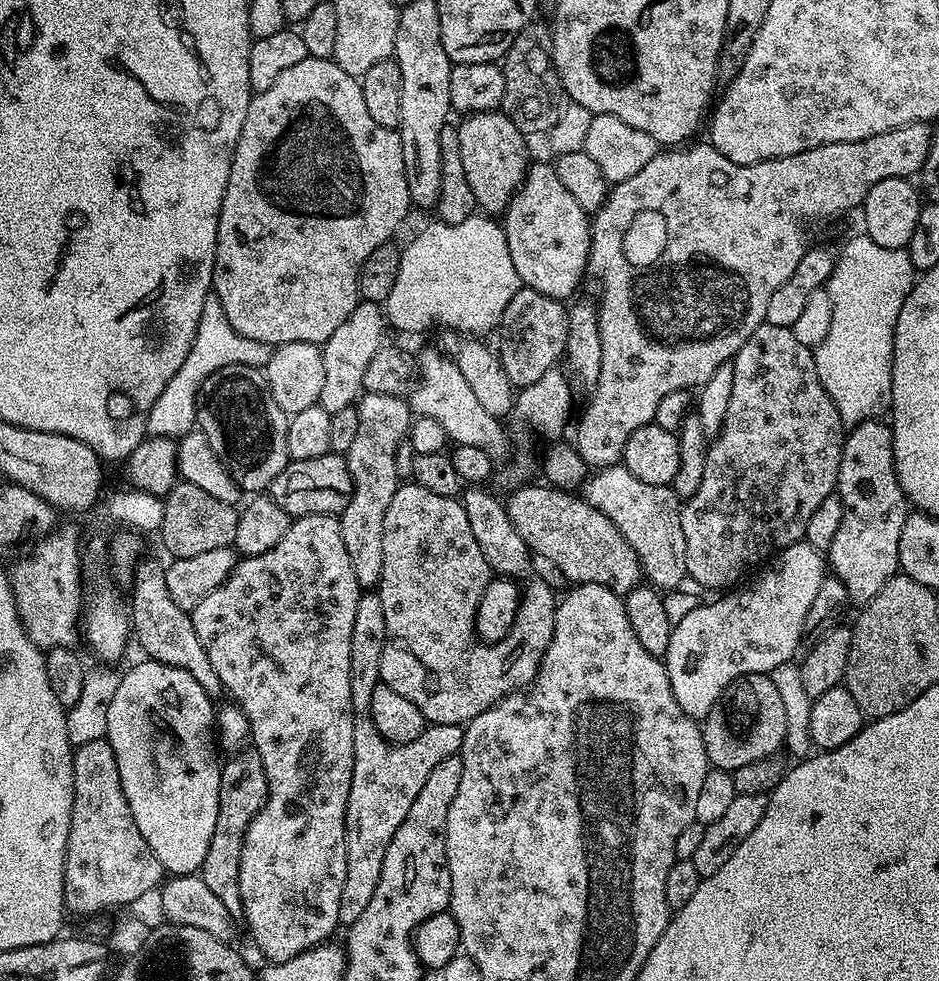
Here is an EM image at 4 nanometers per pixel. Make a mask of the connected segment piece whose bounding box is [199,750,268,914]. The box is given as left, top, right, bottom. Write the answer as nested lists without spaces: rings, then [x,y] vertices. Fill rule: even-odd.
[[[244,750],[233,760],[225,759],[220,770],[220,793],[218,794],[218,822],[214,822],[214,838],[210,838],[210,850],[202,862],[199,875],[204,877],[206,886],[214,890],[222,906],[233,914],[243,913],[244,907],[238,894],[238,866],[242,854],[242,842],[250,822],[262,810],[268,797],[268,783],[259,755]]]

